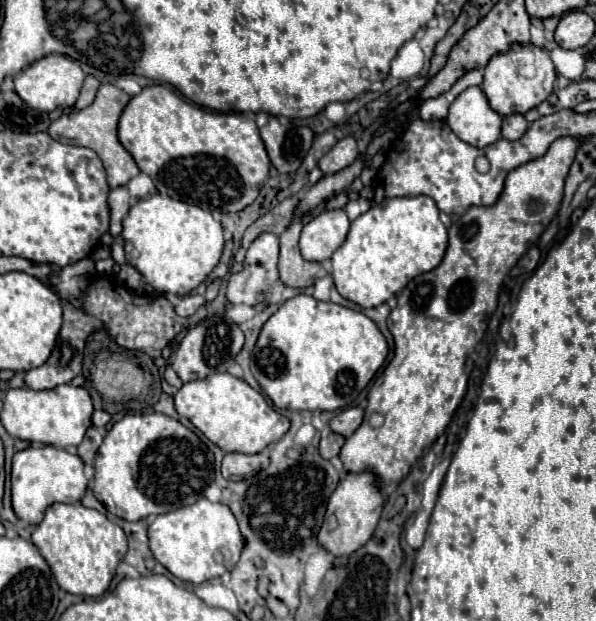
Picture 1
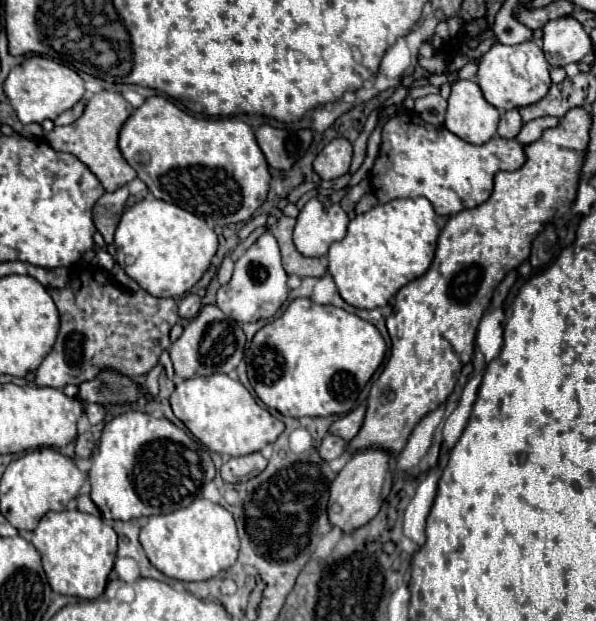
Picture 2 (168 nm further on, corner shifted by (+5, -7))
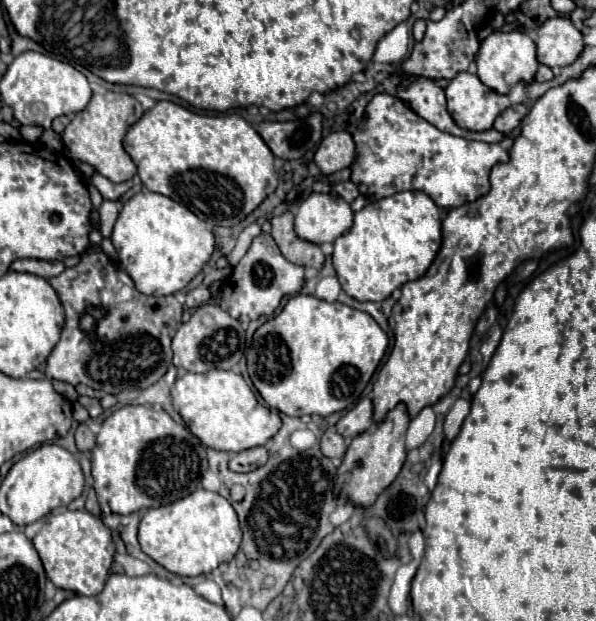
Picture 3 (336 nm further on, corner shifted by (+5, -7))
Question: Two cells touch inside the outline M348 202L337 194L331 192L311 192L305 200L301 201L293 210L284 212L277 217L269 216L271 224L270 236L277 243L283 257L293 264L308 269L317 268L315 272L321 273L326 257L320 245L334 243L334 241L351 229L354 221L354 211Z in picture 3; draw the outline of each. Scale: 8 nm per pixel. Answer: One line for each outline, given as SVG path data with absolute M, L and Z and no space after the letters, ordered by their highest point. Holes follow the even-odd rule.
M311 192L305 200L293 208L296 236L317 245L324 242L334 243L338 236L345 234L353 226L354 211L351 209L348 202L345 202L340 195L331 192Z
M293 210L284 212L284 214L277 217L269 216L268 219L272 227L270 236L277 243L283 257L289 262L308 269L313 266L313 268L317 268L315 272L321 273L326 257L320 245L312 244L296 236L294 218Z

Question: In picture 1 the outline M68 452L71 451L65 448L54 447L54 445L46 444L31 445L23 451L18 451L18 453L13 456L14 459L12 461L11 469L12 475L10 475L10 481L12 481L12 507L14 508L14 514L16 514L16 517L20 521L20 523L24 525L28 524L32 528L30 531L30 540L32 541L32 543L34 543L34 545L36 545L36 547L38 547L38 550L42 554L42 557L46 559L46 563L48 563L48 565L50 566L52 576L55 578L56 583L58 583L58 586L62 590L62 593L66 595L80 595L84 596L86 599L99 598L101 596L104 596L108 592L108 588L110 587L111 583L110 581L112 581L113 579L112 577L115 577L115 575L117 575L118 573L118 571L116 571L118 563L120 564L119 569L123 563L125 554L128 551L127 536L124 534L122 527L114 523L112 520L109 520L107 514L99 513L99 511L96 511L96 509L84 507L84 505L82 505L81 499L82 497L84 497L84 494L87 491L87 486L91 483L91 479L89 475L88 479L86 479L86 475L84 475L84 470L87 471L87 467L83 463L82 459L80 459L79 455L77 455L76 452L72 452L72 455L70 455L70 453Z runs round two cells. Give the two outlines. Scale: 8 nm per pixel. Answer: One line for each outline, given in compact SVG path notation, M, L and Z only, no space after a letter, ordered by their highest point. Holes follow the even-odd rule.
M37 444L18 451L13 456L10 481L12 481L12 507L20 523L31 528L40 524L45 516L46 508L54 503L78 503L87 491L91 479L84 475L87 467L76 452L54 447L54 445Z
M78 501L78 503L73 504L67 504L67 503L54 503L53 505L49 505L48 508L46 508L45 516L43 521L32 527L30 531L30 540L36 547L38 547L38 550L42 554L42 557L46 559L46 563L50 566L50 570L52 573L52 576L55 578L56 583L58 583L59 588L62 590L62 593L64 594L74 594L74 595L80 595L84 596L86 599L91 598L99 598L101 596L104 596L108 592L108 588L110 587L110 581L112 581L112 577L115 577L117 575L118 571L116 571L116 567L118 567L118 563L120 564L119 569L123 563L123 559L125 557L125 554L128 551L128 543L127 543L127 536L124 534L124 531L122 527L120 527L118 524L114 523L112 520L109 520L109 517L107 517L107 514L99 513L99 511L96 511L96 509L92 509L89 507L84 507L82 505L81 501Z

